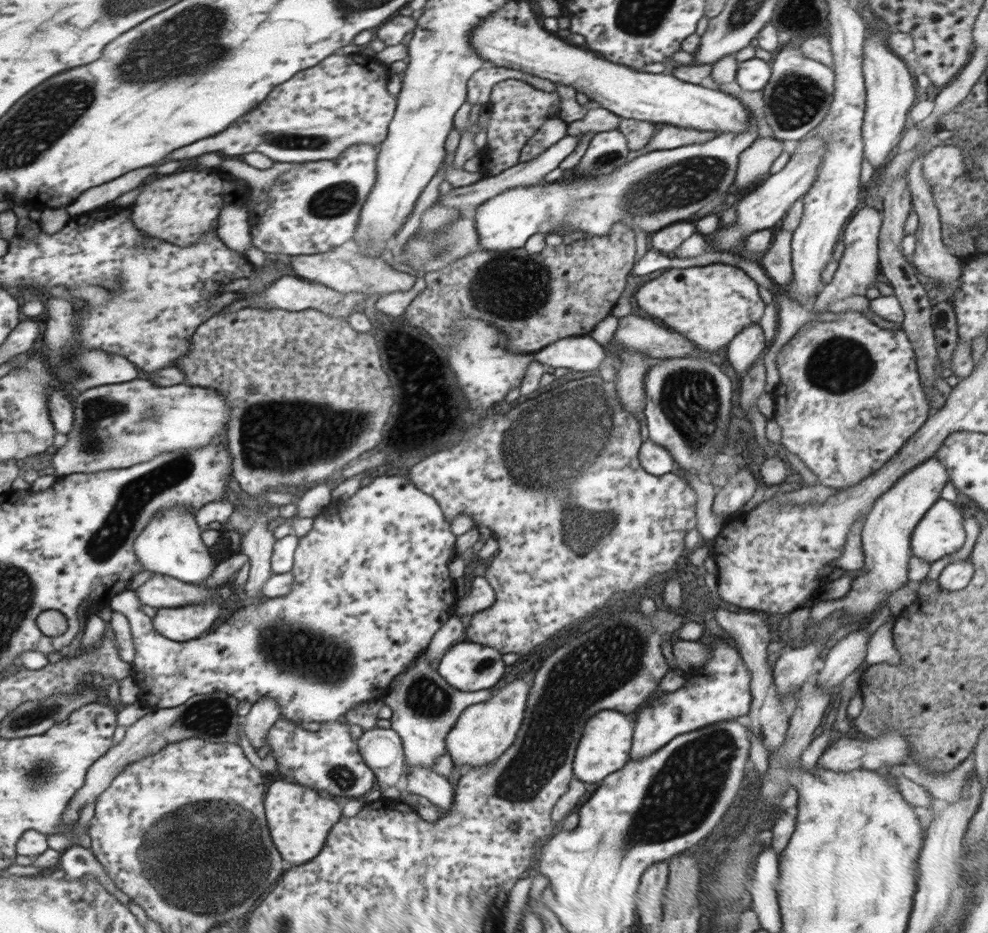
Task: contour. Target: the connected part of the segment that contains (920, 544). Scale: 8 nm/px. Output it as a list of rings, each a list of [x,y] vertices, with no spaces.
[[[938,499],[918,522],[911,536],[911,554],[932,564],[958,552],[966,542],[958,502]]]

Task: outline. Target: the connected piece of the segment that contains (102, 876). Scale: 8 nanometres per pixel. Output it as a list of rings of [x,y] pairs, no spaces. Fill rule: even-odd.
[[[80,844],[69,846],[62,852],[60,866],[62,866],[62,870],[69,880],[83,878],[86,874],[94,874],[110,895],[113,895],[120,903],[126,904],[126,906],[130,904],[131,898],[124,894],[113,880],[108,878],[104,867],[100,865],[92,849],[84,848]]]

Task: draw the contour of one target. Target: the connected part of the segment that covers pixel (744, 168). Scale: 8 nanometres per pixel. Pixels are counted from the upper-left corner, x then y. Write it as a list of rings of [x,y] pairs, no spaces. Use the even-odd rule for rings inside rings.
[[[758,137],[739,156],[735,184],[738,188],[751,190],[756,182],[764,178],[764,174],[770,172],[770,166],[780,156],[782,145],[773,137]]]

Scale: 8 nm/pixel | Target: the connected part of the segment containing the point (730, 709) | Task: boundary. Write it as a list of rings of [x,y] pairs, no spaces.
[[[712,642],[710,648],[711,657],[702,665],[701,677],[694,676],[694,670],[684,672],[687,677],[682,687],[666,694],[662,700],[650,700],[646,708],[637,710],[633,716],[632,759],[650,756],[650,752],[666,746],[678,734],[725,720],[742,720],[750,712],[752,675],[739,651],[722,642]]]

